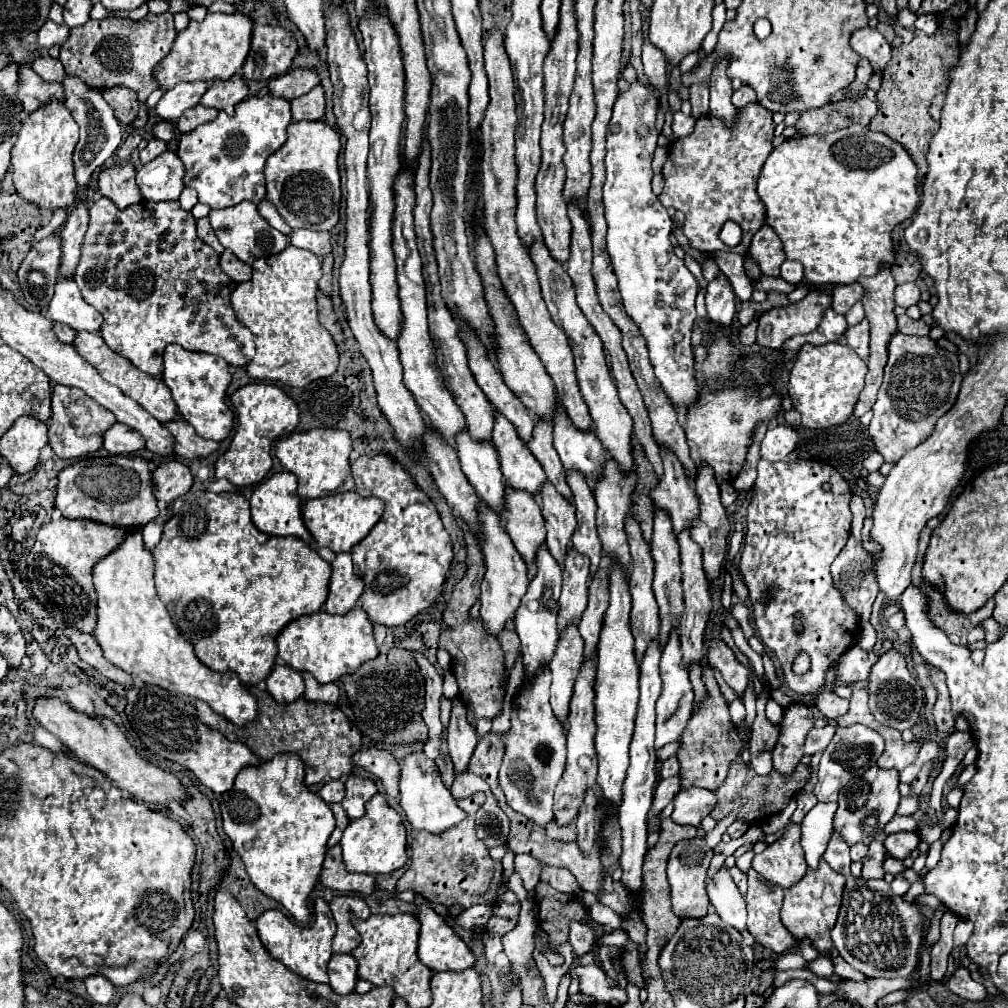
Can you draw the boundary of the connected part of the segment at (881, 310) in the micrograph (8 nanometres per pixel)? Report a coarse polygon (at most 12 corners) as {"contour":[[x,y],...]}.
{"contour":[[890,266],[858,278],[870,320],[866,386],[854,408],[862,416],[876,402],[886,342],[896,332]]}

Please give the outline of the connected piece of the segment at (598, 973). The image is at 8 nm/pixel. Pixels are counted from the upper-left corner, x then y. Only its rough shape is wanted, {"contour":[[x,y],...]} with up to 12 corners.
{"contour":[[592,966],[572,970],[580,990],[598,1002],[626,1004],[626,992],[608,986],[606,972]]}

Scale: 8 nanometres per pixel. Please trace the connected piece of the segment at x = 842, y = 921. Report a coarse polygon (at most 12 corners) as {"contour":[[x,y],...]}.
{"contour":[[832,832],[826,862],[846,876],[832,930],[840,956],[876,978],[918,966],[922,916],[850,874]]}

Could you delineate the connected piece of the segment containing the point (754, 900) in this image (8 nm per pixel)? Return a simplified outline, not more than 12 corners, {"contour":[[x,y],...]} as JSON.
{"contour":[[748,870],[748,932],[772,952],[794,946],[784,888]]}

